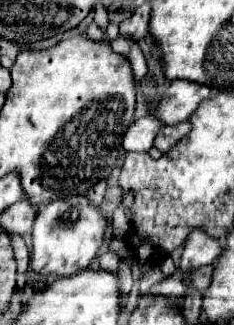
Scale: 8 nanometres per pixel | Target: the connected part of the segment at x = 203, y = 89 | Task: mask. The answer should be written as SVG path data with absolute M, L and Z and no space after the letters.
M173 80L171 86L159 100L157 118L161 118L167 126L177 126L187 122L189 116L197 110L197 106L213 96L211 86L201 86L189 80Z

